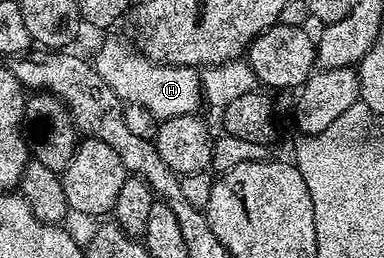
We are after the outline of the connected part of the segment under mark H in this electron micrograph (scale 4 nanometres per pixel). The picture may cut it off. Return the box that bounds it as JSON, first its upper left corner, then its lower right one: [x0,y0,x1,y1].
[94,40,202,121]

